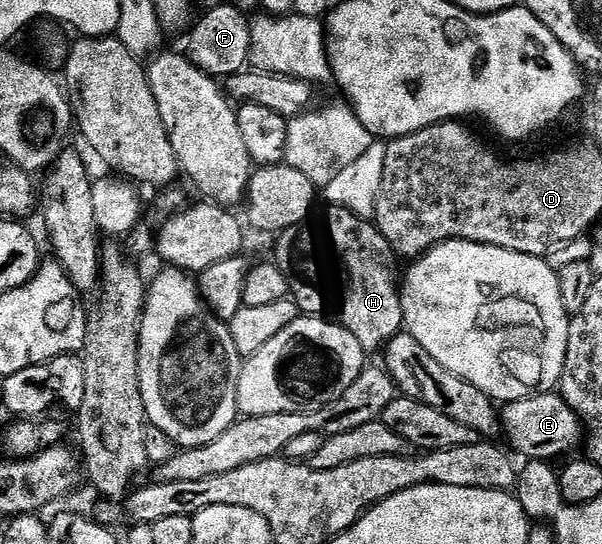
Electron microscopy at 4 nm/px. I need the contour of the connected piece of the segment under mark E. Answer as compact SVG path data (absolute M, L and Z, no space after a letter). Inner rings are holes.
M561 393L534 394L530 398L521 398L505 403L501 407L502 425L505 437L523 454L526 460L555 460L561 454L574 450L578 441L584 438L584 422L571 408Z

